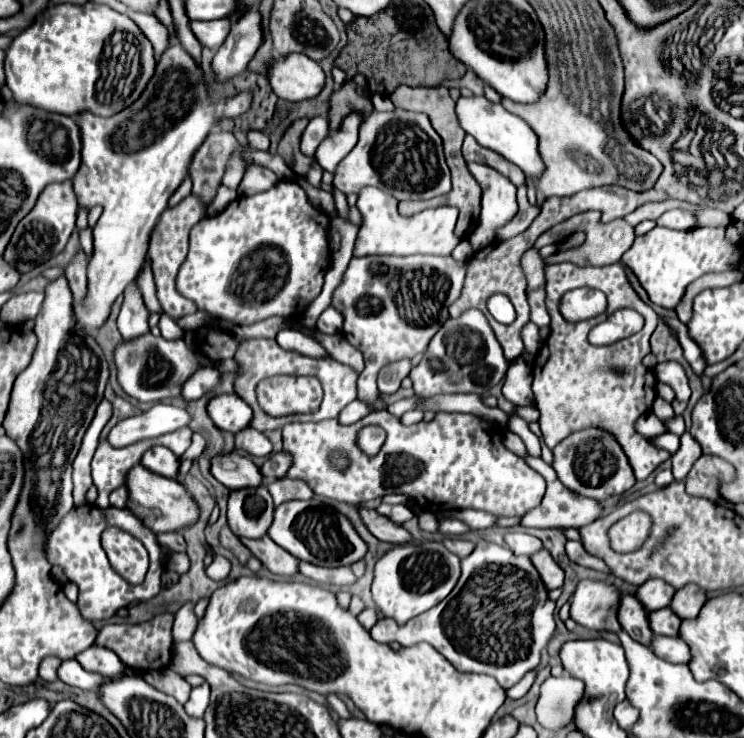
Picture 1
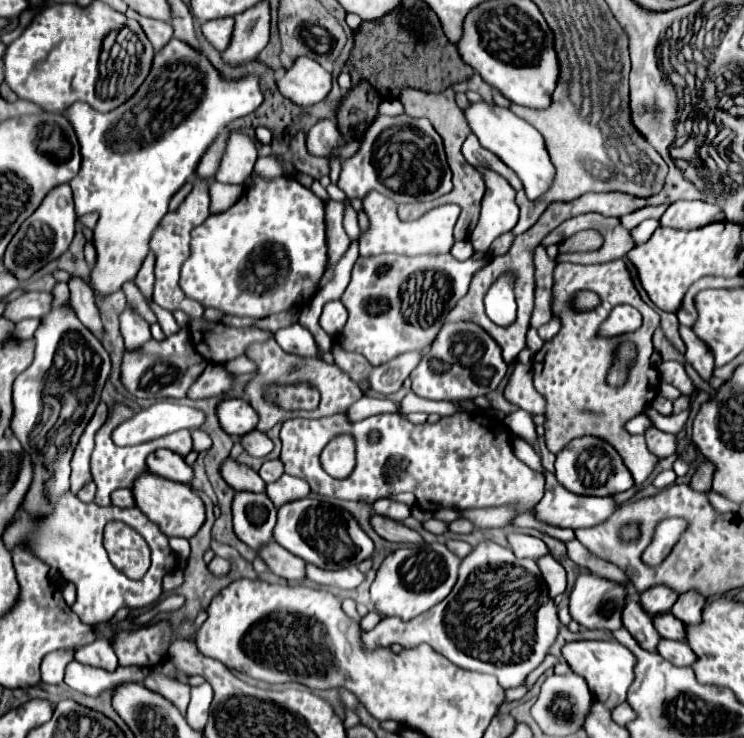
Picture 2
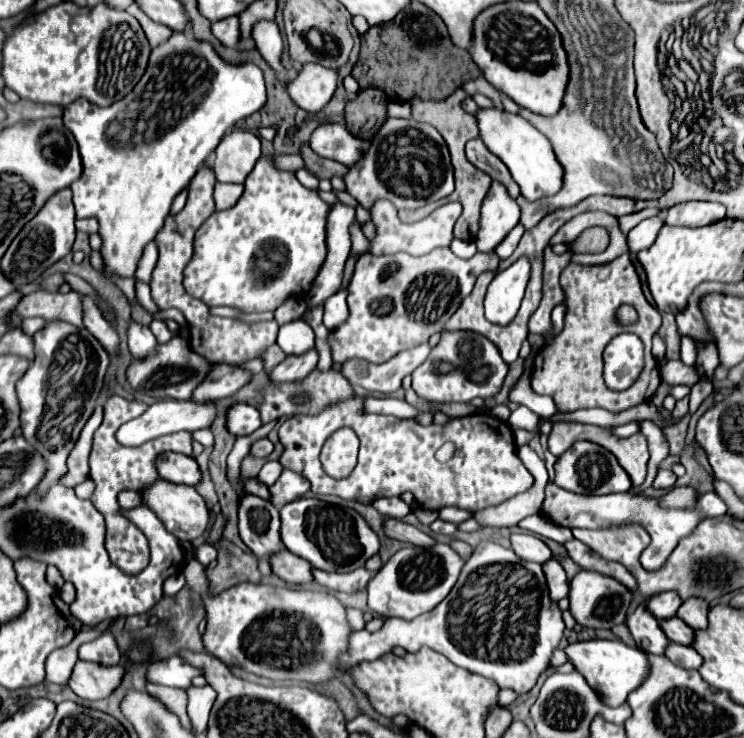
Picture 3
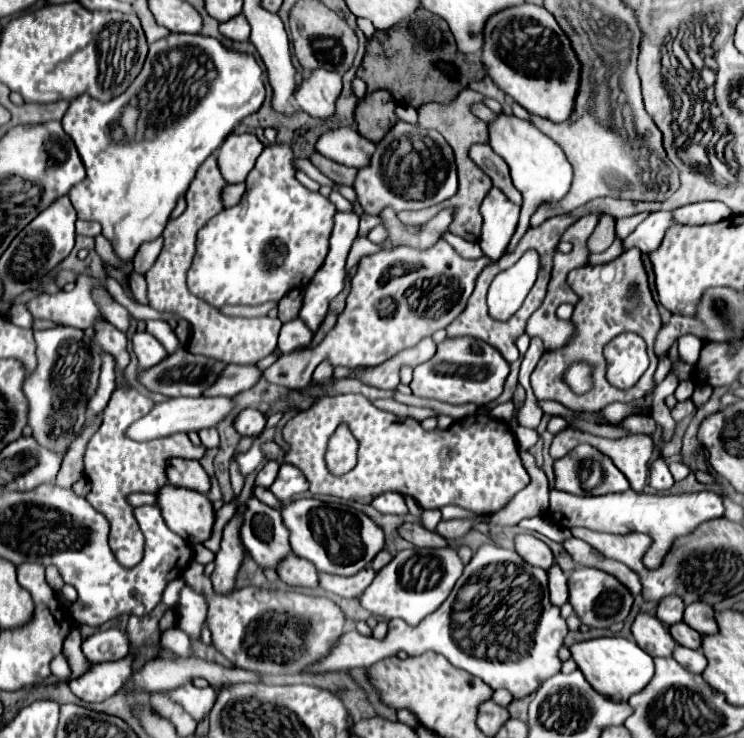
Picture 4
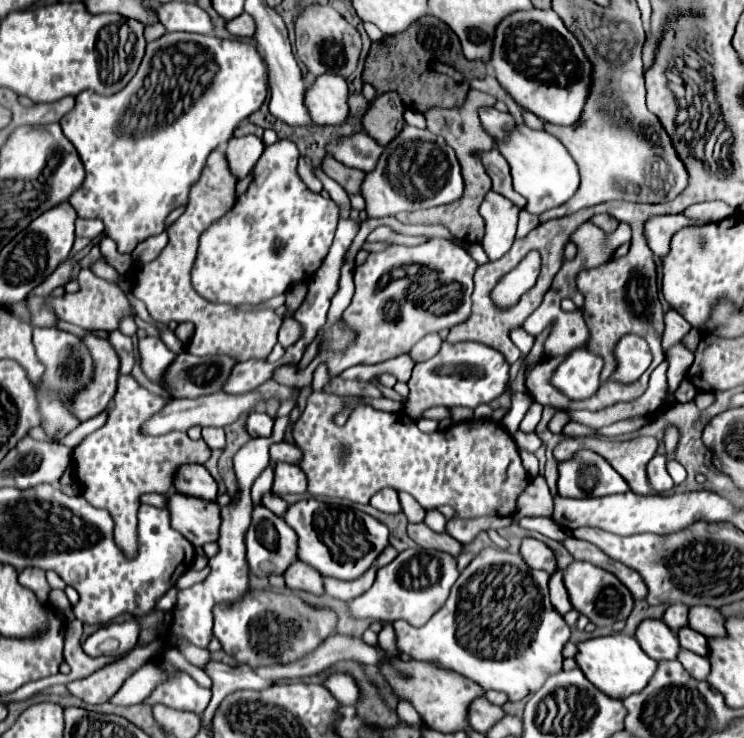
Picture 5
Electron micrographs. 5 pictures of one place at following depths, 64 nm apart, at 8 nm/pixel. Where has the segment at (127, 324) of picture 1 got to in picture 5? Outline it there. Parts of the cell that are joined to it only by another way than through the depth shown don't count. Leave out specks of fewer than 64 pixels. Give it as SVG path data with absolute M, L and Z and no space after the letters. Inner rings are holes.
M144 338L144 340L138 340L138 350L140 350L140 358L142 358L142 370L144 374L160 384L160 386L168 386L166 380L164 380L164 374L168 372L170 364L174 362L176 354L172 350L166 348L166 344L160 340L160 338Z

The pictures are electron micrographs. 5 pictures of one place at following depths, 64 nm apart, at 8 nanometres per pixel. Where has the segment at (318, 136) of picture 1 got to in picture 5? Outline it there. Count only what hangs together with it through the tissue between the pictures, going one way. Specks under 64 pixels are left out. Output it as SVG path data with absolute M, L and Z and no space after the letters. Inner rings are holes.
M358 132L350 138L340 140L338 144L330 144L328 152L350 168L372 172L376 168L378 156L382 154L382 146L378 146L378 142L366 132Z

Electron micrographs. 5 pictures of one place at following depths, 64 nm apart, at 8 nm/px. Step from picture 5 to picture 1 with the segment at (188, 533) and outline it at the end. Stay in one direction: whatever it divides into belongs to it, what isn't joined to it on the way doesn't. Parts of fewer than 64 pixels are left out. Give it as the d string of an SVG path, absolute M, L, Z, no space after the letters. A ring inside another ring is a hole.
M140 464L130 470L126 478L126 488L128 488L128 508L136 512L142 518L142 522L154 532L184 532L200 518L200 508L196 500L188 494L188 490L180 482L158 476L142 468Z

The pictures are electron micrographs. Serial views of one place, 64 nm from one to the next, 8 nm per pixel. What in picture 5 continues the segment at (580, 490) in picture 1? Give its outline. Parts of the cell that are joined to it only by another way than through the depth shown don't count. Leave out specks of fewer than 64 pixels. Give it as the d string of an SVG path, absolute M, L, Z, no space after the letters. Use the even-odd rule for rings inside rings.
M580 450L572 460L560 462L558 474L558 496L562 498L596 498L628 490L626 480L590 450Z

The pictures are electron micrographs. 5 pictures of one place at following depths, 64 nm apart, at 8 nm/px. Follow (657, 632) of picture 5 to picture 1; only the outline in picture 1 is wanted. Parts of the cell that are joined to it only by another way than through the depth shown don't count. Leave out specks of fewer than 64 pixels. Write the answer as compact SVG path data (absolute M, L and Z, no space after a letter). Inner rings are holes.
M622 596L622 604L620 604L620 612L618 612L618 620L622 624L622 628L640 644L650 646L654 632L650 632L650 622L648 622L648 612L644 610L644 606L638 602L636 596Z

